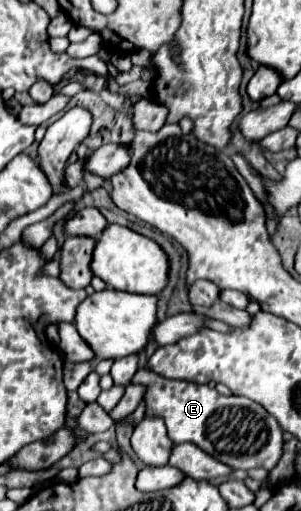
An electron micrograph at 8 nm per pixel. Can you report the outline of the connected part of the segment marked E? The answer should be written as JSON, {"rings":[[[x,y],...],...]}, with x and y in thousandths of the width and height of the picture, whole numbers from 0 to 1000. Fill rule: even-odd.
{"rings":[[[488,720],[455,724],[435,748],[482,755],[482,814],[542,818],[555,853],[581,869],[635,865],[728,904],[801,920],[907,920],[934,900],[940,841],[927,841],[927,826],[914,826],[914,818],[854,787],[834,787],[807,775],[734,775],[714,759],[694,755],[561,744]]]}

